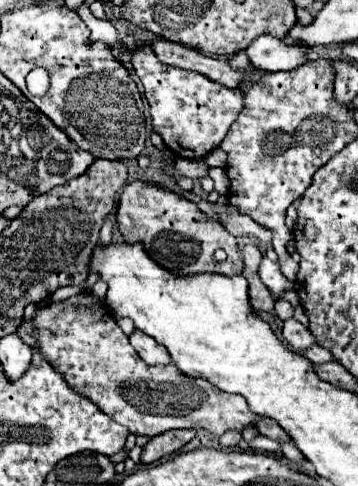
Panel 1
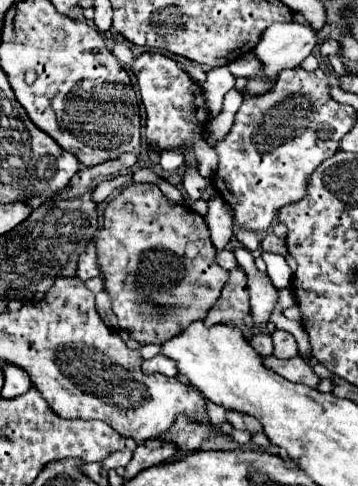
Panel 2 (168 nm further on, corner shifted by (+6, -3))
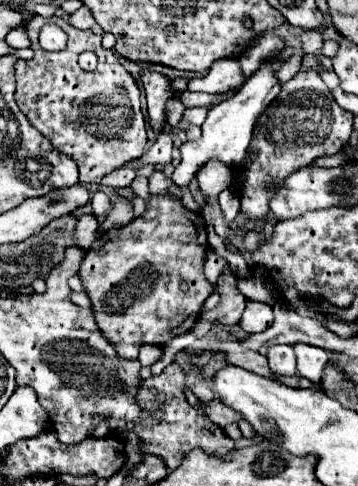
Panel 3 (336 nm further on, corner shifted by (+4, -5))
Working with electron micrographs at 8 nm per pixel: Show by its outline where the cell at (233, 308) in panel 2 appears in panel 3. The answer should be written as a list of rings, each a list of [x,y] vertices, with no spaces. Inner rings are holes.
[[[221,274],[217,280],[217,292],[221,296],[219,304],[213,310],[205,310],[199,314],[199,320],[193,328],[193,334],[197,338],[205,336],[215,322],[237,324],[241,320],[247,298],[237,288],[237,276],[235,274]]]

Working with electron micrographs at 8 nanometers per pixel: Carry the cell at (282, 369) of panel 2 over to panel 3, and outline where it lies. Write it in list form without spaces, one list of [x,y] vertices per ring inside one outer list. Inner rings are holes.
[[[231,340],[231,342],[223,342],[219,344],[217,348],[213,348],[215,352],[223,350],[227,352],[227,362],[235,364],[235,366],[241,366],[249,372],[255,372],[259,376],[267,376],[267,378],[277,378],[277,374],[271,372],[269,364],[267,364],[267,358],[255,350],[241,350],[241,346],[237,346],[237,340]]]

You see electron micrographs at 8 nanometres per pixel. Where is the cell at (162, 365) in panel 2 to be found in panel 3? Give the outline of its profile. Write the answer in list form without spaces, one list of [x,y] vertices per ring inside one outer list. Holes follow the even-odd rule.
[[[171,362],[159,376],[151,376],[147,380],[143,380],[143,388],[139,390],[139,402],[143,404],[143,408],[147,410],[155,410],[161,408],[163,420],[159,422],[159,426],[155,428],[135,428],[135,434],[139,436],[139,440],[143,442],[143,452],[147,454],[157,454],[165,460],[167,468],[175,470],[183,458],[187,456],[187,452],[201,448],[207,454],[213,456],[225,456],[227,452],[233,450],[235,442],[213,422],[207,422],[205,416],[201,416],[185,398],[183,392],[185,386],[185,372],[177,362]]]

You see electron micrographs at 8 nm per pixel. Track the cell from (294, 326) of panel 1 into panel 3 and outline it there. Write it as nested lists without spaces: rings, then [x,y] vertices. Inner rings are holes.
[[[291,344],[271,346],[269,352],[267,352],[267,358],[269,358],[269,368],[275,374],[287,374],[287,376],[297,374],[297,368],[295,368],[295,352],[293,352],[293,346]]]

